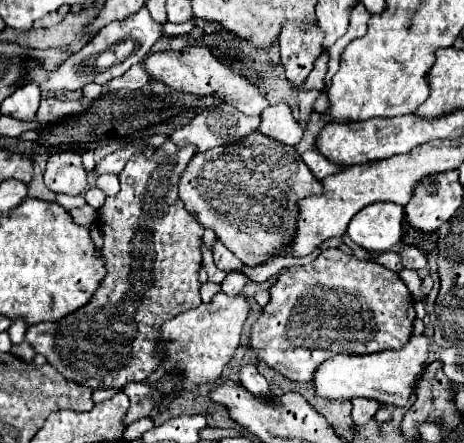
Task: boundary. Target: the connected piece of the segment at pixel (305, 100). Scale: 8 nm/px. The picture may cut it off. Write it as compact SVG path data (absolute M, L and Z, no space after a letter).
M308 92L308 94L296 94L296 100L298 100L298 108L300 108L300 114L302 114L302 126L306 126L306 118L308 114L312 112L312 104L314 100L318 98L318 92Z

